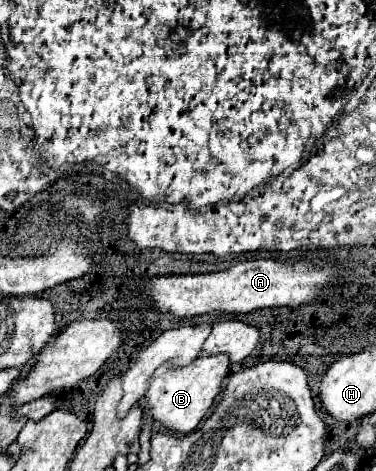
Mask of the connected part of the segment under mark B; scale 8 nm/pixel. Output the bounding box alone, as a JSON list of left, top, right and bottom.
[145,354,231,432]

